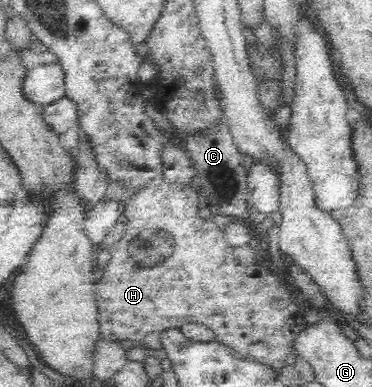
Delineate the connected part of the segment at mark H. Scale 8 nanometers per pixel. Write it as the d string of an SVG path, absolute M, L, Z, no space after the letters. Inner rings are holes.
M162 179L153 180L143 184L134 192L131 192L123 201L124 213L128 218L125 226L125 234L110 248L111 259L104 269L103 276L98 280L93 293L96 299L98 309L98 326L100 338L108 341L119 342L125 339L144 344L148 349L161 349L162 343L160 340L161 333L166 329L180 329L183 325L199 324L208 327L214 333L214 341L219 344L226 345L240 356L249 358L261 365L266 365L269 368L274 368L278 371L286 366L285 359L287 355L294 352L295 336L305 329L307 321L299 312L297 305L293 302L291 289L287 289L283 279L278 277L276 273L271 272L266 265L249 265L249 273L245 275L245 267L239 265L233 256L233 248L225 239L224 230L216 229L209 224L208 219L201 216L202 210L202 193L197 192L189 185L177 185L165 182Z

